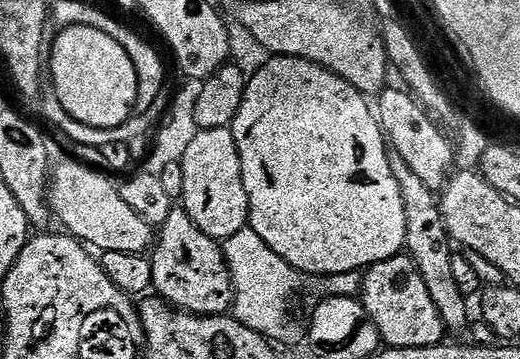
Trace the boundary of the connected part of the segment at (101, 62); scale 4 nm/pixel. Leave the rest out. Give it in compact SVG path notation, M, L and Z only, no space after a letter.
M65 26L58 32L55 47L49 50L49 70L51 66L62 111L93 128L125 124L136 113L139 101L139 77L125 48L112 36L89 26Z

